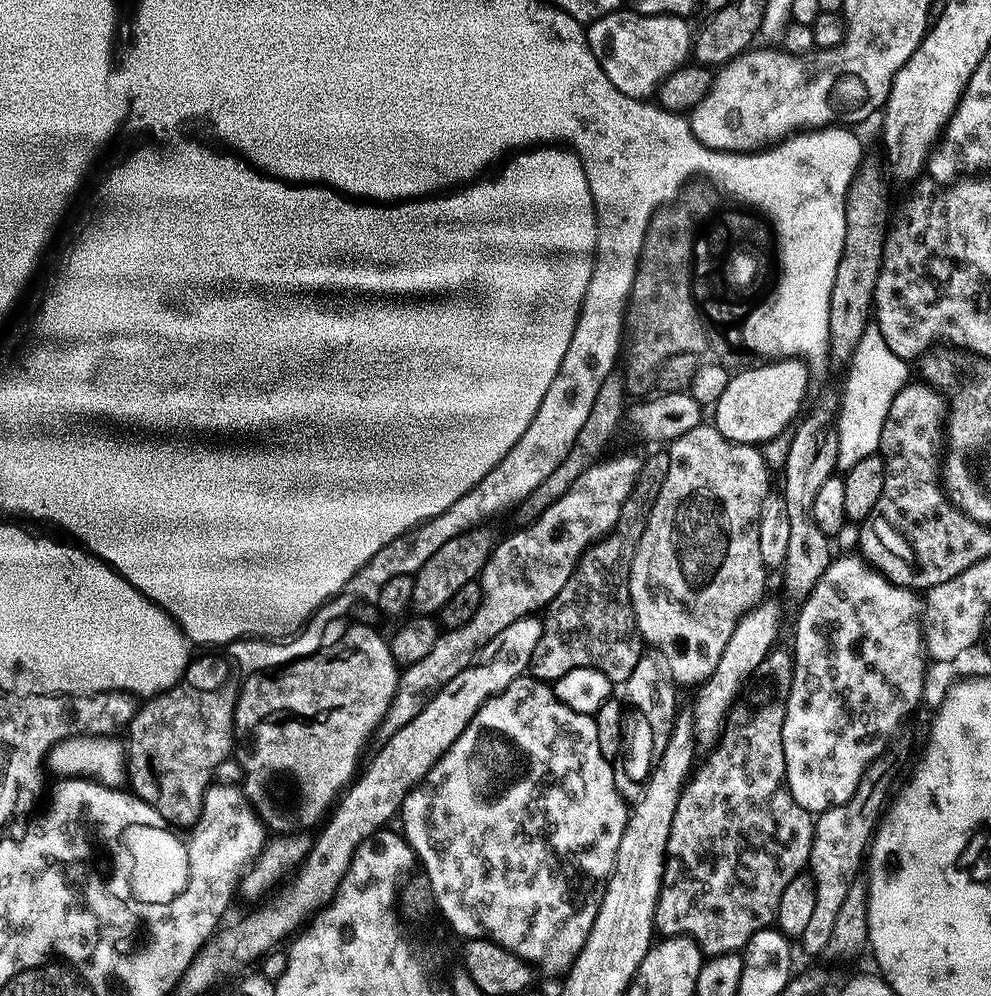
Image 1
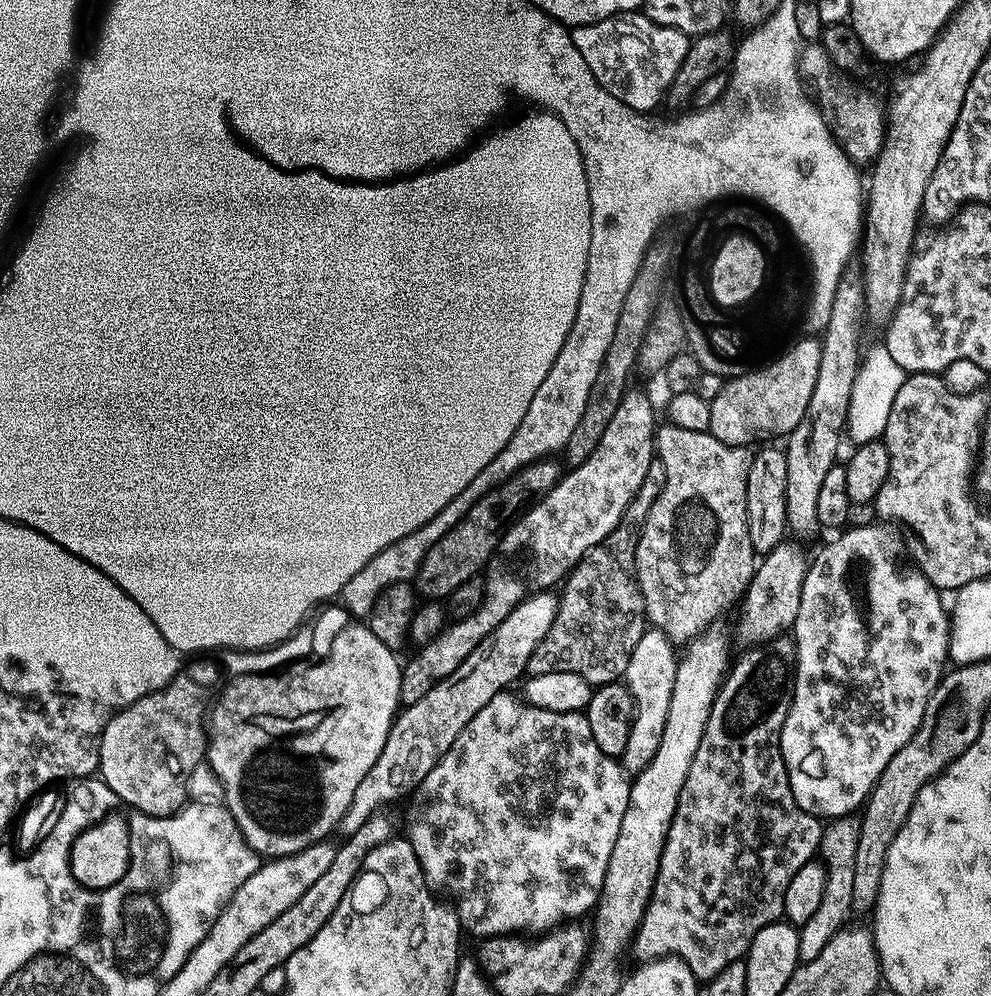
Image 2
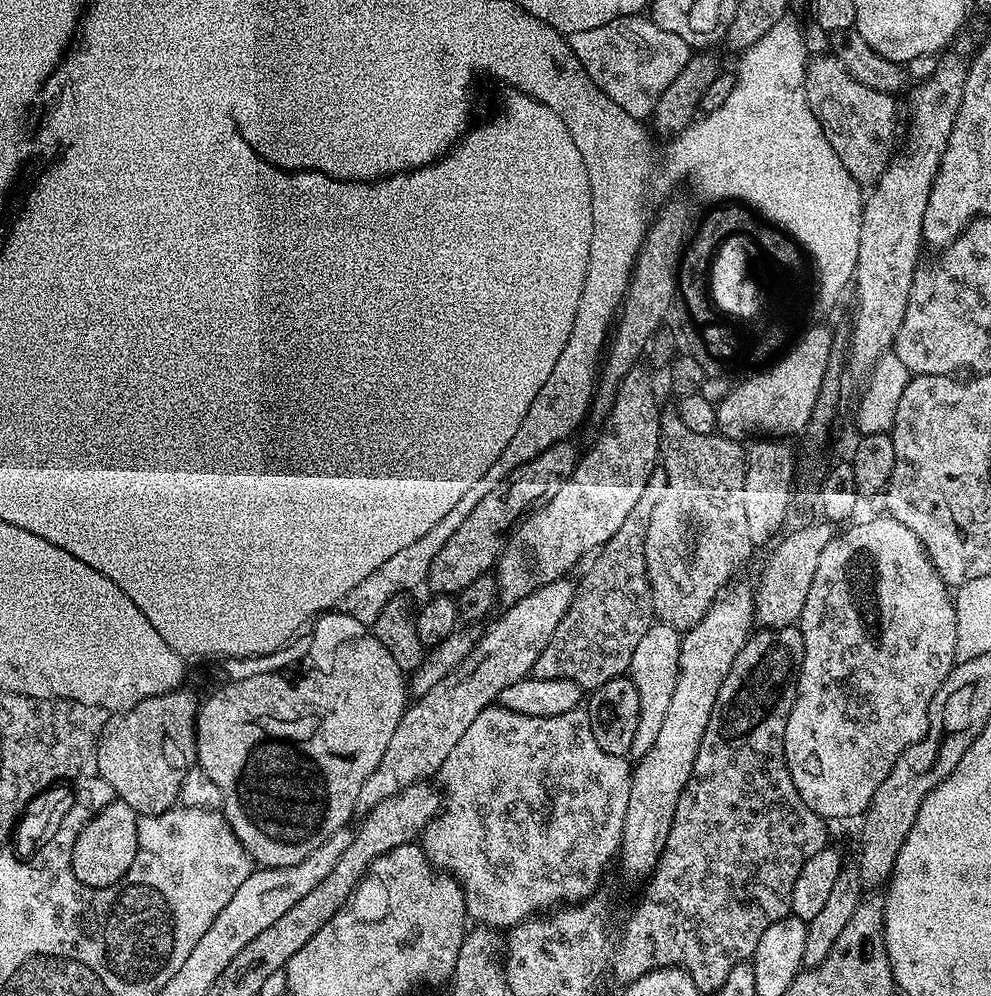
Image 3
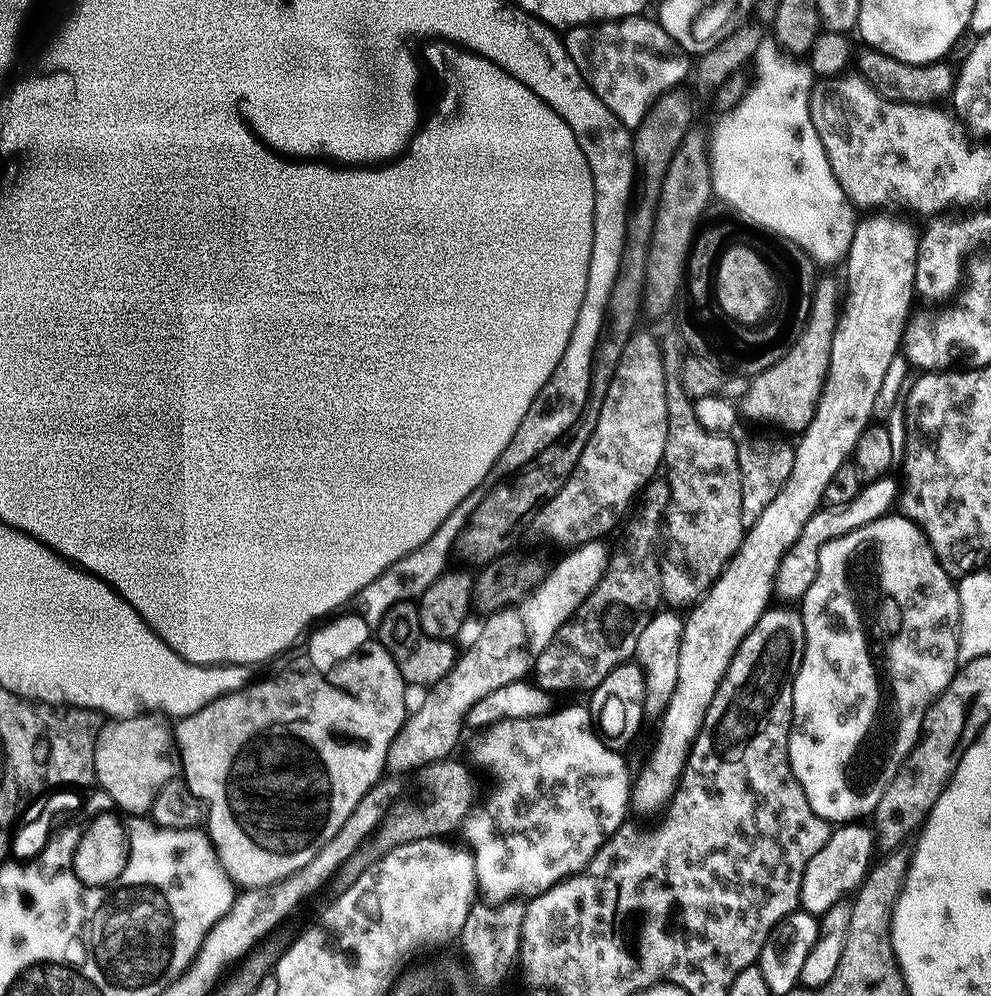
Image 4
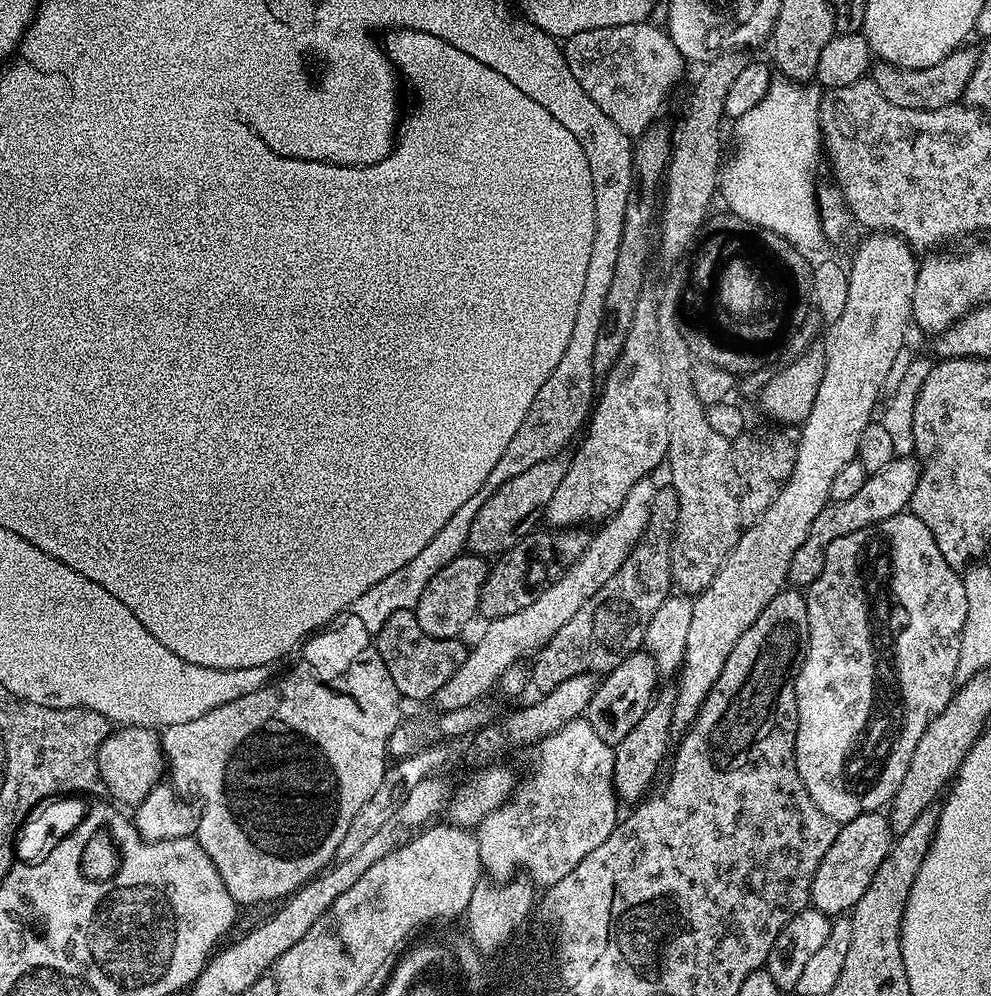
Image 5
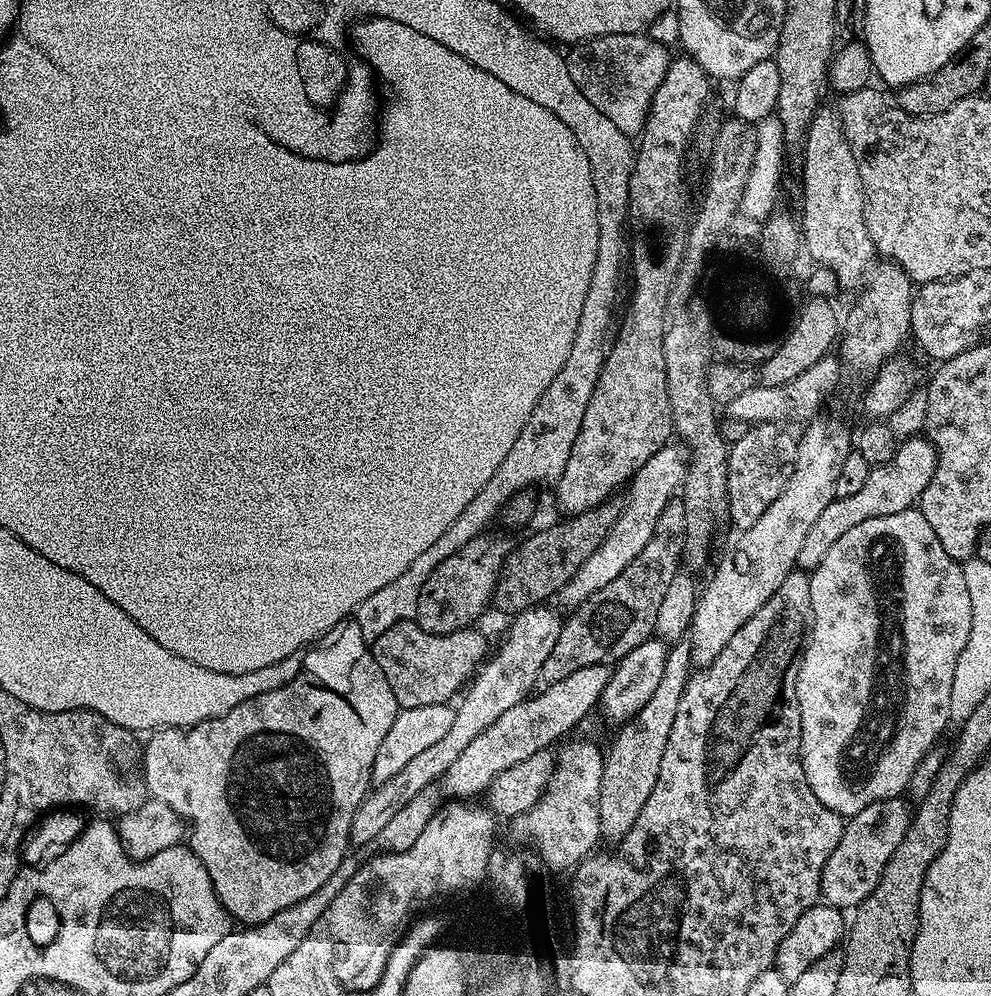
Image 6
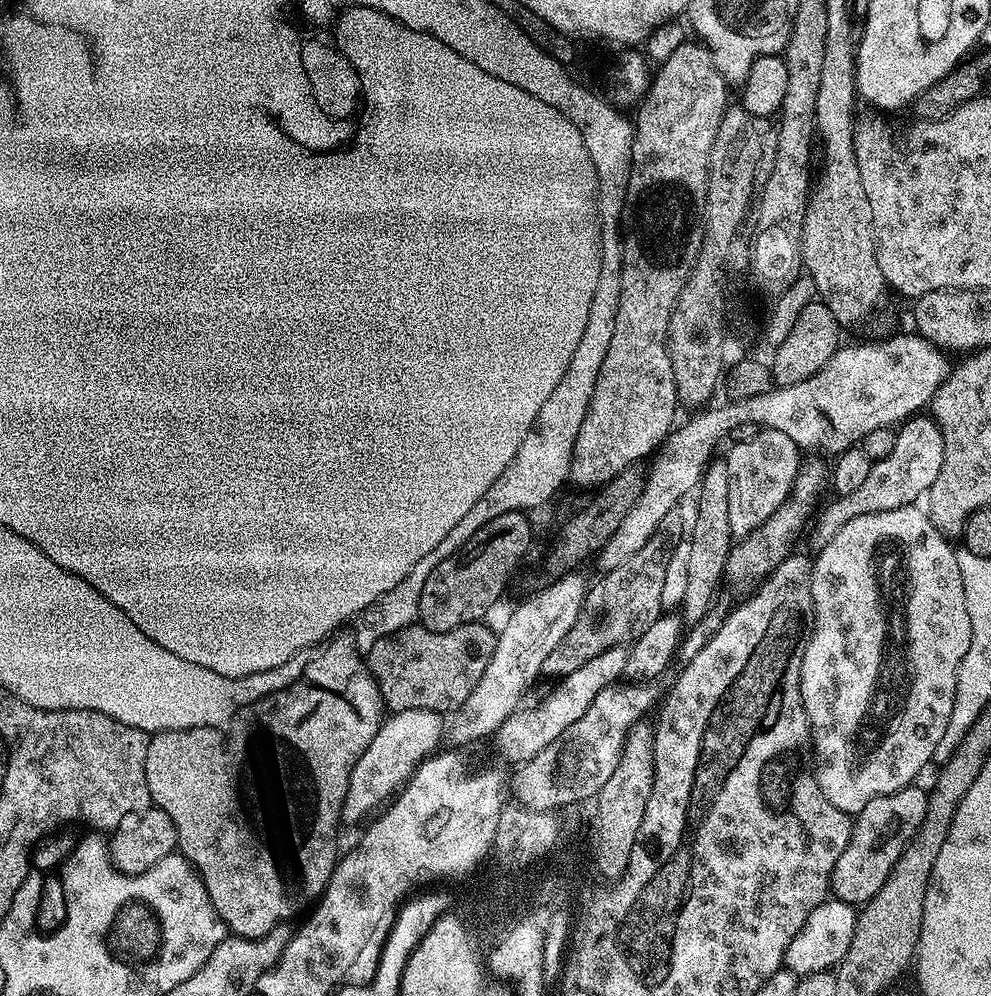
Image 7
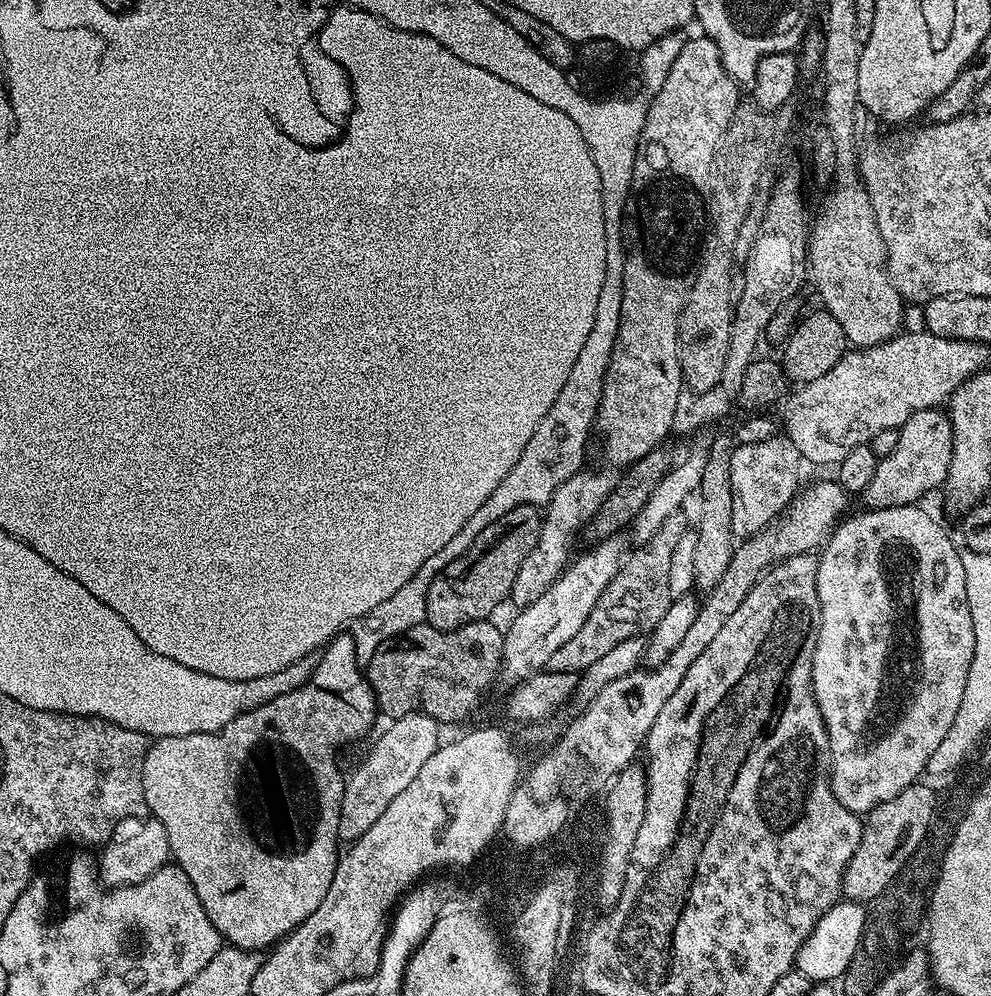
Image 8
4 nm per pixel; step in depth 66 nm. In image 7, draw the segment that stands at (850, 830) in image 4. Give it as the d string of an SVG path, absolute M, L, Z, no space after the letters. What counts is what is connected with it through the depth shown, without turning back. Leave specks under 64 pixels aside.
M909 786L894 794L870 798L870 802L855 813L850 842L846 842L846 850L842 850L838 862L834 862L830 892L835 899L863 906L882 890L882 882L886 882L894 862L898 862L904 847L915 838L922 826L922 818L926 818L928 793L923 787L916 787Z

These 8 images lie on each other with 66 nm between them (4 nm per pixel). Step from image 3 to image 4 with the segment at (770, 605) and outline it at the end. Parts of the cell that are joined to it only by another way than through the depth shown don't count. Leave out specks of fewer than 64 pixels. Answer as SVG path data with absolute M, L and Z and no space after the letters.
M887 475L880 477L879 480L867 481L854 498L854 502L846 502L846 506L837 508L824 506L819 512L813 514L810 522L806 522L802 526L802 534L798 534L794 544L784 552L782 562L778 566L774 585L774 596L777 601L799 602L803 600L806 590L810 590L810 582L814 582L814 578L818 574L818 554L820 548L826 546L826 542L830 542L842 534L850 534L893 511L898 500L898 484L897 481L895 484L892 479L891 475Z

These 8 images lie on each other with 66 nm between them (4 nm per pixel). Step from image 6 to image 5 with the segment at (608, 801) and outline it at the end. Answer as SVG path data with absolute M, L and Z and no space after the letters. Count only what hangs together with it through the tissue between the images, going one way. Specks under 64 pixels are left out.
M661 689L653 699L646 714L639 719L638 725L622 738L622 742L614 746L615 768L612 775L613 788L617 797L628 800L630 804L639 801L646 793L646 786L655 776L658 766L666 752L668 736L672 734L673 706L676 694L673 689Z

